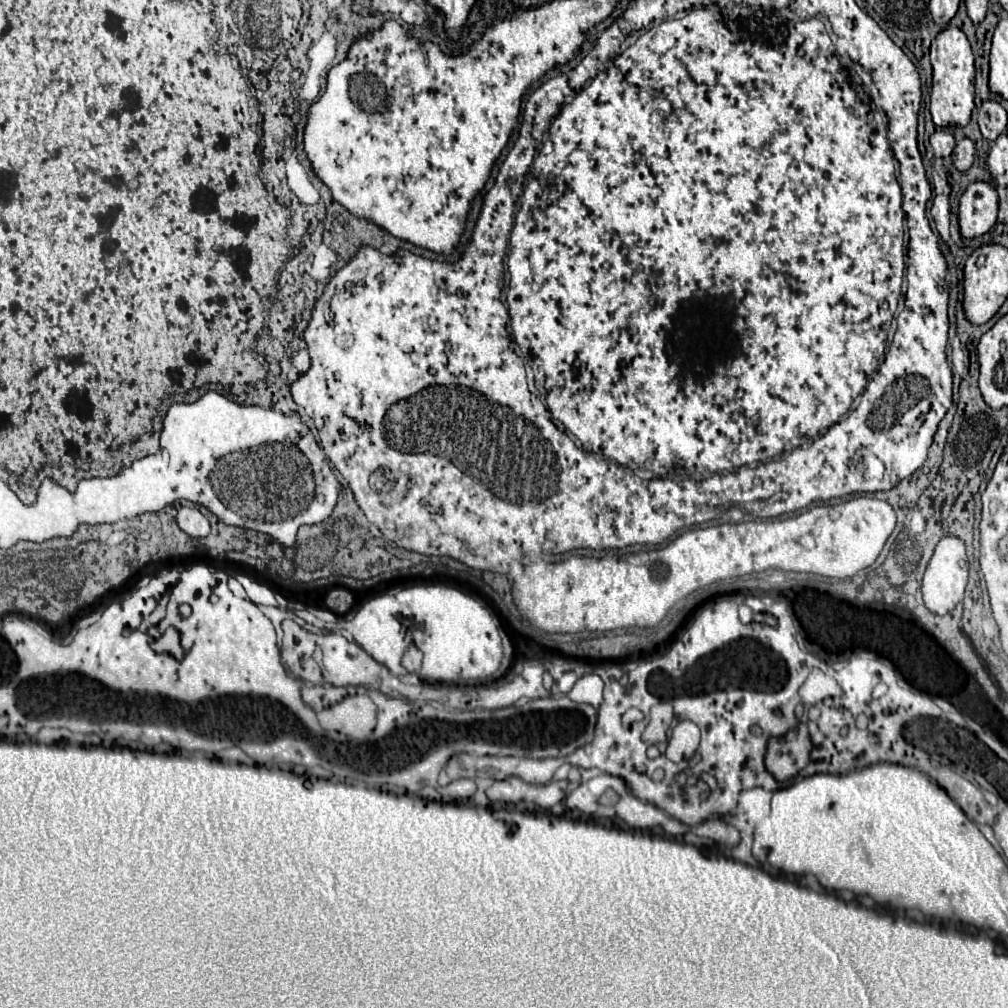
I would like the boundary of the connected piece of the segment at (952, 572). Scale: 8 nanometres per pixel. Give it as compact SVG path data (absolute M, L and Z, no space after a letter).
M946 535L936 545L936 551L926 567L924 581L922 581L922 595L926 607L936 615L946 615L956 607L956 603L964 597L964 589L968 583L968 559L966 559L966 545L956 535Z

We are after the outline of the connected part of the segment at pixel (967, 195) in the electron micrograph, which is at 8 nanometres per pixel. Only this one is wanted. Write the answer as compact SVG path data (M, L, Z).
M974 181L960 197L960 233L962 237L982 237L988 233L998 217L996 187L986 181Z

